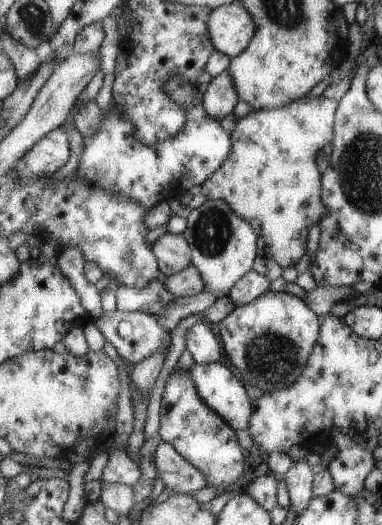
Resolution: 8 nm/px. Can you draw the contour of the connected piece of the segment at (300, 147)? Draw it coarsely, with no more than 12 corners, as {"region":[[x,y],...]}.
{"region":[[338,101],[236,118],[201,199],[228,201],[297,266],[329,213],[317,153]]}

